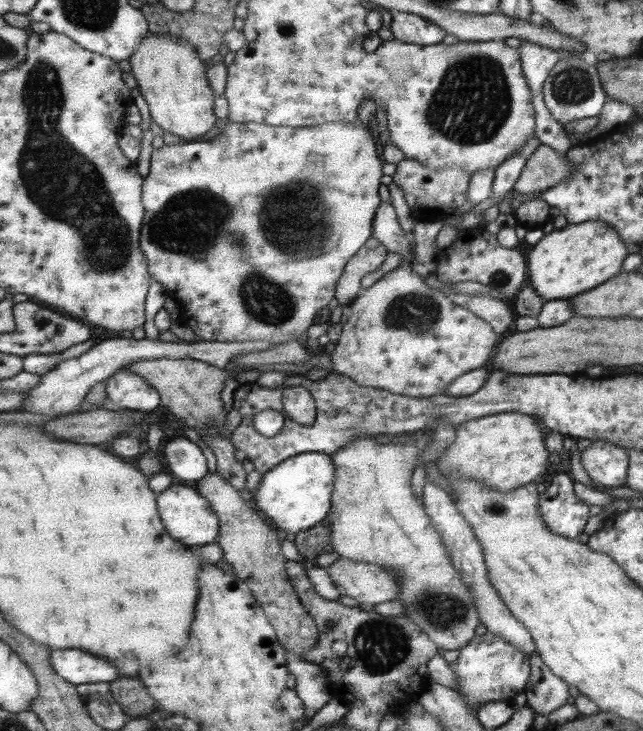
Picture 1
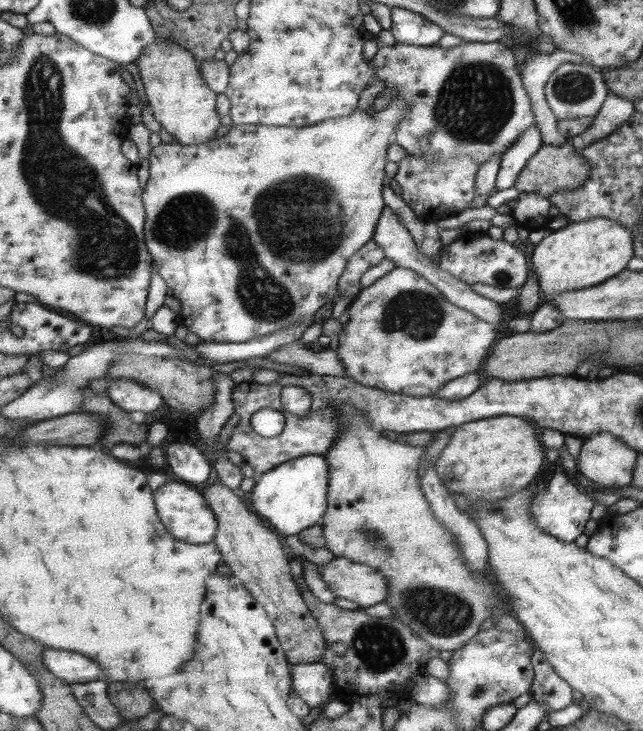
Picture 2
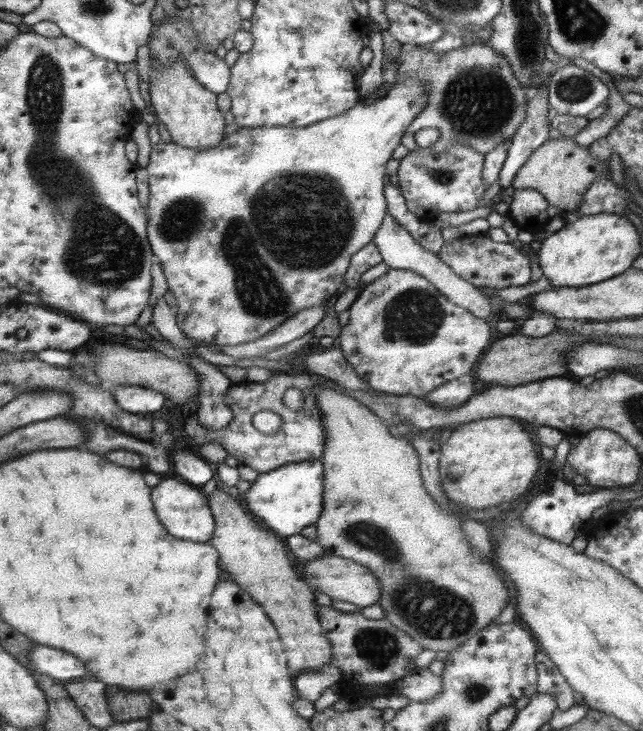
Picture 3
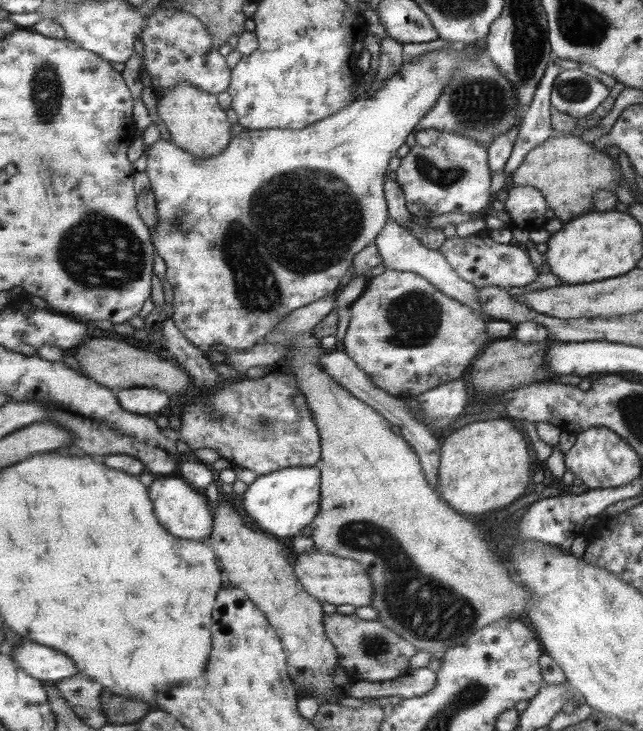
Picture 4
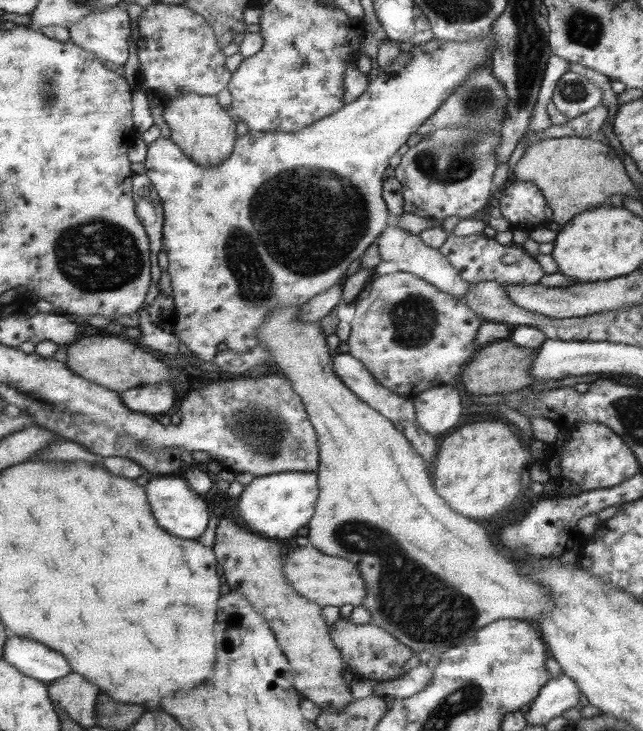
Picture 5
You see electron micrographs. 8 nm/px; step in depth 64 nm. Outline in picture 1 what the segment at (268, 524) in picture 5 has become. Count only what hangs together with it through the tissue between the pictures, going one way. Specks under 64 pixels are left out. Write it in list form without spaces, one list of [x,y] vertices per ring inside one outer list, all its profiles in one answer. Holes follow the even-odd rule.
[[[306,452],[283,460],[278,466],[265,471],[254,491],[256,507],[271,522],[287,533],[306,531],[327,518],[332,504],[336,471],[327,453]]]

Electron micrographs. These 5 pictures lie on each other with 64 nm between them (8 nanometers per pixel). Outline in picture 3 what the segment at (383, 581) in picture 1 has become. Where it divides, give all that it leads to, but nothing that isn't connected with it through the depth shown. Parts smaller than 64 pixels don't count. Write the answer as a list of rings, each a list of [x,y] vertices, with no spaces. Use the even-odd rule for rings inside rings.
[[[324,553],[311,561],[298,560],[298,564],[299,572],[307,584],[314,585],[318,591],[328,595],[331,600],[343,600],[351,602],[357,608],[363,608],[377,603],[382,594],[378,578],[370,569],[353,560]]]

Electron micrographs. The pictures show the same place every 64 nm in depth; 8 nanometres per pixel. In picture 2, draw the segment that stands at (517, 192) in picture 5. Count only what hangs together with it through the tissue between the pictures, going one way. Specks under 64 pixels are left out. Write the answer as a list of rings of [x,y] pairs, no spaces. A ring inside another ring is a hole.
[[[521,193],[511,209],[511,216],[518,227],[531,230],[531,226],[549,222],[549,200],[535,193]]]

